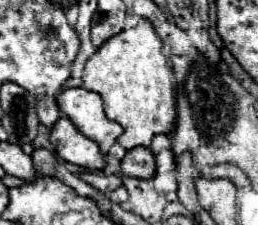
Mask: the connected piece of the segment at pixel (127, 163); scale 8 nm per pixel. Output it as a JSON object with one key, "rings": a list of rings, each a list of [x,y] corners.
{"rings":[[[147,147],[129,149],[121,161],[121,171],[127,177],[149,179],[155,173],[155,155]]]}

